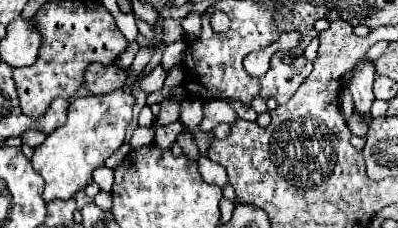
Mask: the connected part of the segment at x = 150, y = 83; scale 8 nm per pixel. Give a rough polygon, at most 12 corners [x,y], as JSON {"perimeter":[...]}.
{"perimeter":[[161,65],[151,73],[131,79],[131,69],[125,69],[129,87],[139,87],[145,93],[155,93],[167,77]]}

